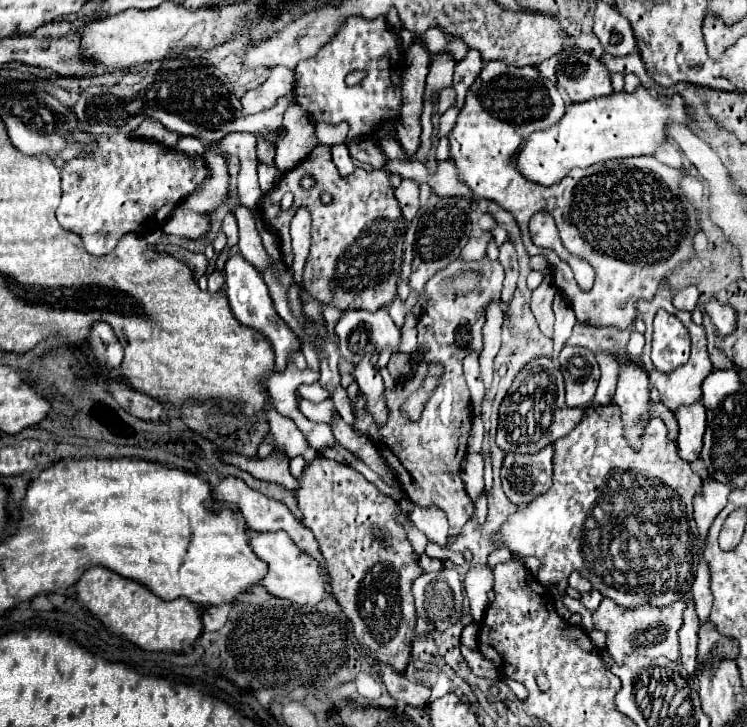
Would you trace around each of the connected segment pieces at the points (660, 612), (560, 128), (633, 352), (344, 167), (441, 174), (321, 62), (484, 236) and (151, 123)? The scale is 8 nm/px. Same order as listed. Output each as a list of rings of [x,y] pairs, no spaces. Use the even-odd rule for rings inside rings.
[[[603,600],[601,606],[593,612],[593,624],[597,630],[607,634],[607,652],[613,656],[615,662],[621,662],[625,654],[639,654],[639,656],[667,656],[669,660],[679,660],[679,638],[677,632],[683,624],[683,610],[685,602],[673,602],[665,608],[657,608],[651,604],[643,604],[637,608],[623,608],[617,606],[613,600]]]
[[[639,86],[633,94],[619,92],[603,98],[591,98],[579,104],[569,104],[559,124],[549,126],[547,130],[539,130],[527,138],[517,154],[515,166],[529,182],[551,186],[561,182],[571,168],[589,168],[613,158],[653,154],[655,146],[667,138],[667,118],[683,126],[689,124],[687,108],[681,96],[655,98],[649,96],[643,86]]]
[[[631,332],[629,344],[627,344],[627,348],[625,348],[625,358],[631,360],[631,362],[637,362],[637,360],[641,358],[643,346],[645,346],[645,338],[643,338],[643,334],[639,334],[639,332]]]
[[[337,144],[337,146],[331,146],[331,154],[333,154],[333,162],[339,170],[341,176],[349,176],[353,170],[355,170],[355,164],[349,156],[349,150],[345,144]]]
[[[451,160],[441,162],[441,164],[437,166],[437,172],[435,172],[435,176],[431,176],[429,184],[431,184],[431,188],[435,190],[435,194],[441,196],[441,198],[457,196],[457,198],[467,198],[467,200],[471,200],[471,202],[479,202],[479,198],[473,196],[471,190],[469,190],[463,182],[459,182],[457,168],[455,168],[455,164],[453,164]]]
[[[377,16],[373,20],[365,18],[349,18],[337,36],[327,42],[313,58],[299,62],[295,98],[297,104],[307,110],[317,122],[349,124],[350,140],[370,134],[374,128],[379,128],[385,122],[393,122],[399,118],[401,108],[401,48],[399,40],[389,30],[387,20]],[[349,72],[365,72],[365,78],[357,86],[347,86],[345,78]],[[395,72],[395,84],[391,80]]]
[[[481,232],[479,236],[471,236],[467,246],[461,250],[461,260],[465,262],[473,262],[473,260],[479,260],[485,256],[485,248],[487,248],[487,242],[491,240],[491,232]]]
[[[145,120],[133,134],[139,138],[151,138],[151,140],[165,144],[165,146],[175,146],[179,140],[179,134],[171,134],[169,130],[159,126],[159,122],[155,122],[155,120]]]

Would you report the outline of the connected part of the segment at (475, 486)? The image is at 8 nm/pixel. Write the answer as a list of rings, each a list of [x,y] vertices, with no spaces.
[[[467,454],[465,466],[463,466],[463,482],[465,492],[474,504],[476,499],[484,491],[484,462],[481,454]]]

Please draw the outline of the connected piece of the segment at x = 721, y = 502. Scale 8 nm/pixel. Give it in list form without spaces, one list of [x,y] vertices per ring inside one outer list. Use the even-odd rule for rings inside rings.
[[[709,476],[703,478],[703,486],[699,488],[699,492],[693,498],[695,522],[697,522],[697,528],[699,528],[701,546],[707,540],[707,530],[711,528],[711,522],[715,520],[715,516],[727,504],[729,492],[731,492],[731,486],[723,486],[719,480],[709,478]]]

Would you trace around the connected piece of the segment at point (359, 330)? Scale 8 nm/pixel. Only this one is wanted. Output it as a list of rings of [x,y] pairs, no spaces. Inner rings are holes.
[[[385,308],[375,312],[367,310],[345,310],[339,322],[335,324],[335,334],[339,338],[339,352],[347,362],[359,362],[363,358],[363,348],[381,350],[391,346],[397,350],[399,344],[399,328],[395,326],[393,318]],[[365,334],[365,346],[359,344],[359,338]]]

